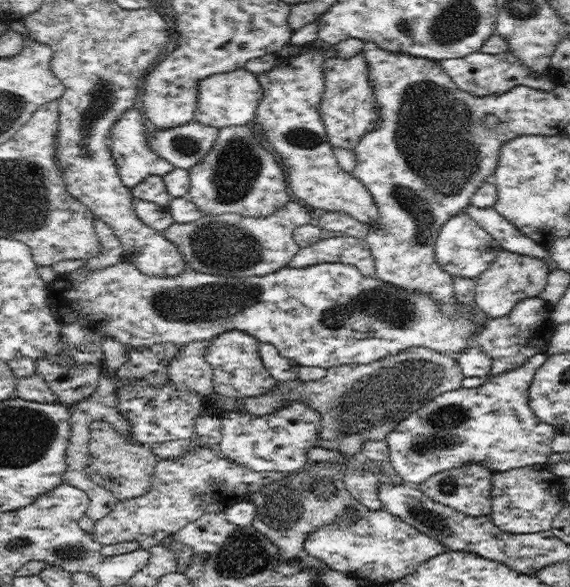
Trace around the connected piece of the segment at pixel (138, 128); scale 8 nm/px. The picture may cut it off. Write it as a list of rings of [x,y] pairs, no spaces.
[[[138,105],[133,106],[117,118],[110,132],[111,152],[119,171],[119,178],[121,178],[123,185],[128,189],[133,189],[135,186],[141,185],[141,182],[145,178],[152,175],[164,178],[174,169],[172,164],[169,164],[164,158],[158,156],[148,145],[145,125],[143,125],[144,119],[145,116],[141,108]]]

